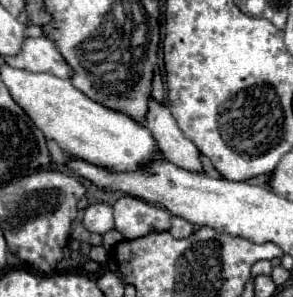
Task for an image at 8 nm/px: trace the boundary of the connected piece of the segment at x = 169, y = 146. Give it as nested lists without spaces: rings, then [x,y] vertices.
[[[149,97],[145,125],[153,133],[157,147],[165,161],[175,163],[181,169],[201,171],[199,149],[195,147],[193,141],[189,141],[183,135],[183,131],[179,129],[175,117],[171,115],[171,111],[165,103],[159,103],[153,97]]]

